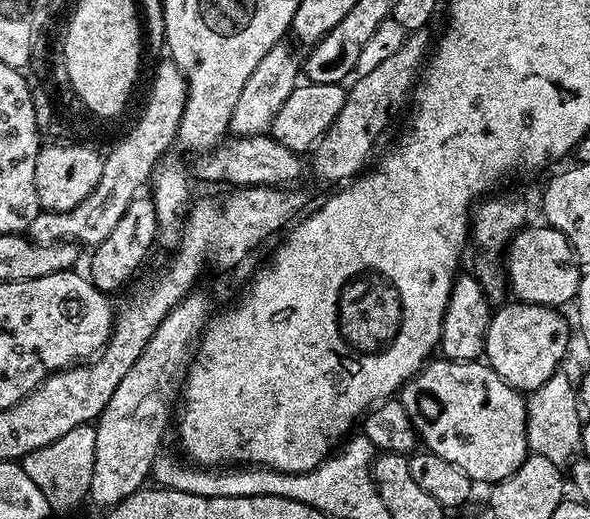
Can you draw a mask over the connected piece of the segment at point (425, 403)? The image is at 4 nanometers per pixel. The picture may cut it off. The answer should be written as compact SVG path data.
M429 360L412 380L404 382L398 393L398 400L408 413L414 415L416 436L423 448L434 455L442 455L446 463L462 467L474 483L495 483L514 475L514 471L518 471L530 456L530 438L526 435L528 406L521 390L511 389L483 360L436 360Z

